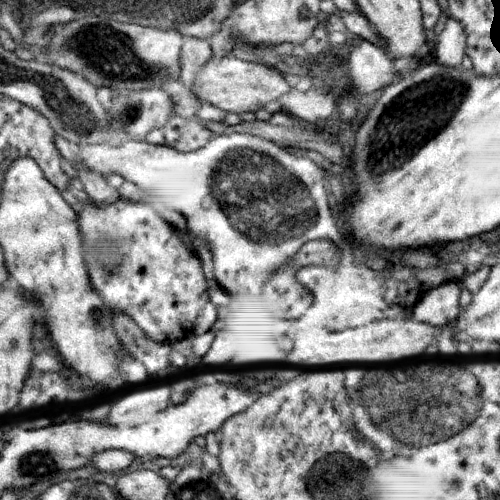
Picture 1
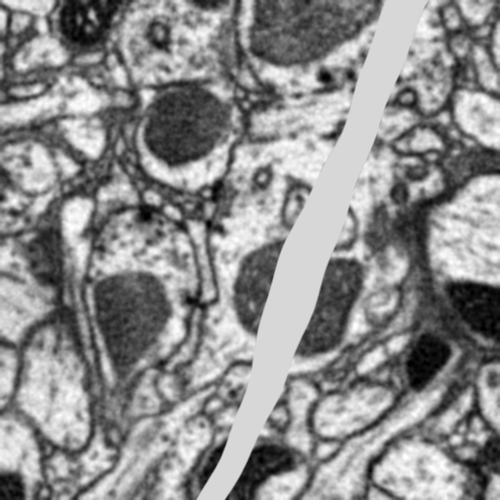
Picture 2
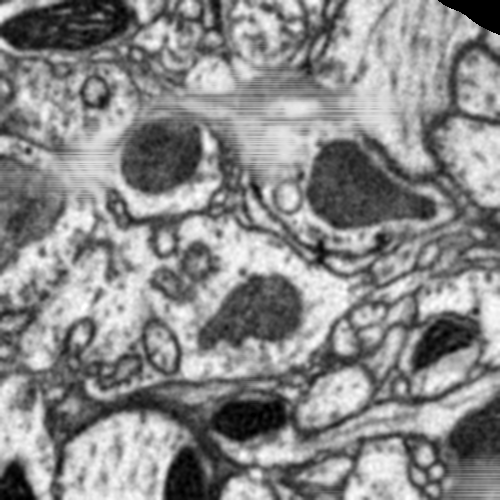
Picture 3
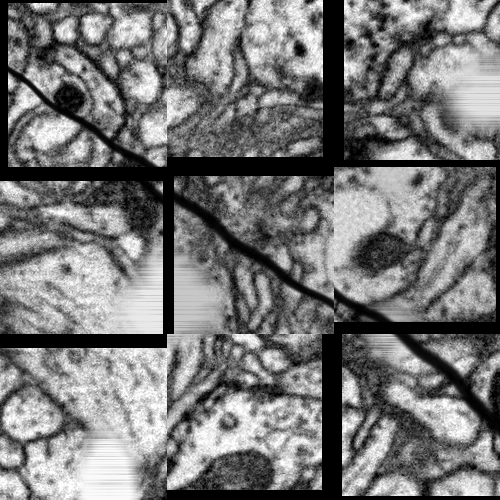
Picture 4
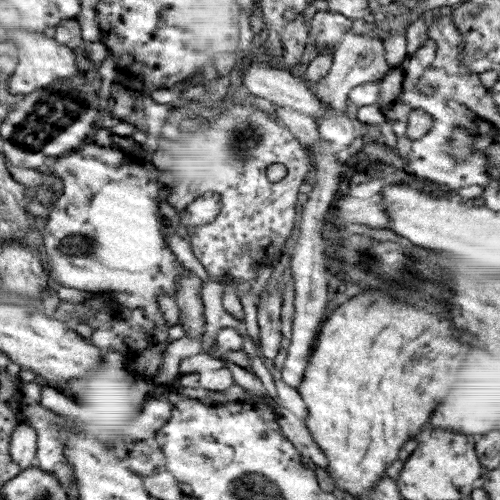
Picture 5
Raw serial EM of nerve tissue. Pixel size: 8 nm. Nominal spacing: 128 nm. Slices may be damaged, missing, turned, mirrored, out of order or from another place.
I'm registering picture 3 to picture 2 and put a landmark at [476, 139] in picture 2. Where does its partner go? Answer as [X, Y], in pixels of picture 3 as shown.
[50, 397]

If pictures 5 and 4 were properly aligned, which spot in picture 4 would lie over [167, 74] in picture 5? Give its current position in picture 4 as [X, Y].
[315, 72]

